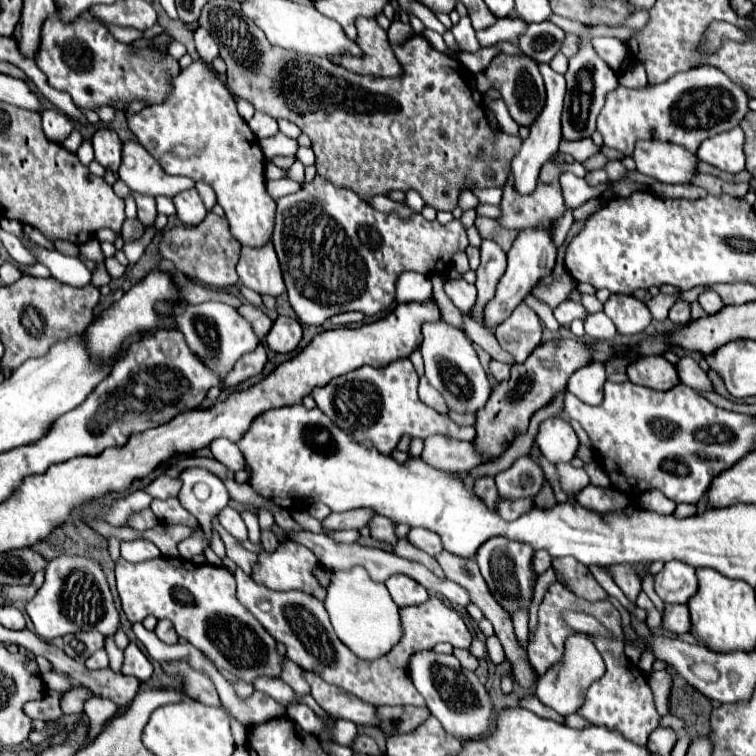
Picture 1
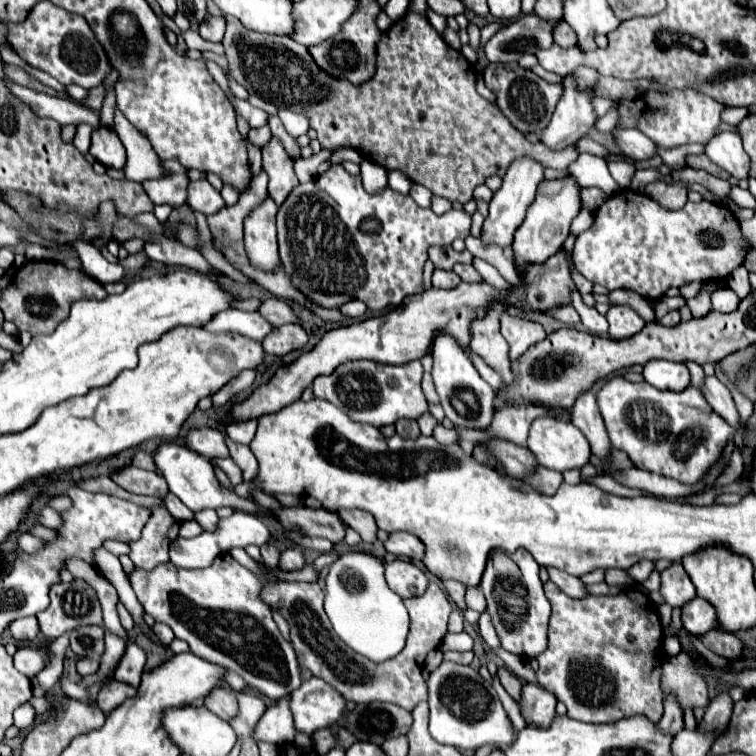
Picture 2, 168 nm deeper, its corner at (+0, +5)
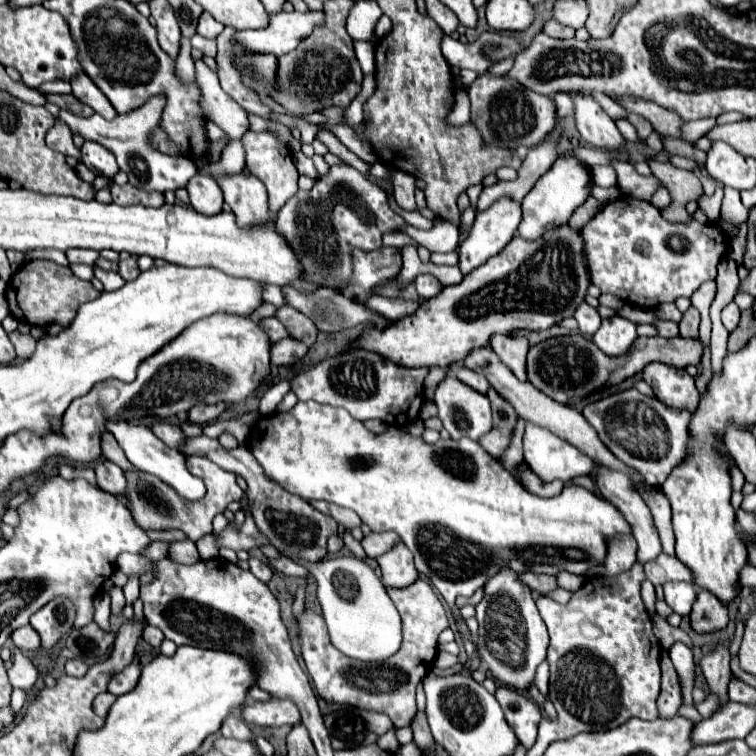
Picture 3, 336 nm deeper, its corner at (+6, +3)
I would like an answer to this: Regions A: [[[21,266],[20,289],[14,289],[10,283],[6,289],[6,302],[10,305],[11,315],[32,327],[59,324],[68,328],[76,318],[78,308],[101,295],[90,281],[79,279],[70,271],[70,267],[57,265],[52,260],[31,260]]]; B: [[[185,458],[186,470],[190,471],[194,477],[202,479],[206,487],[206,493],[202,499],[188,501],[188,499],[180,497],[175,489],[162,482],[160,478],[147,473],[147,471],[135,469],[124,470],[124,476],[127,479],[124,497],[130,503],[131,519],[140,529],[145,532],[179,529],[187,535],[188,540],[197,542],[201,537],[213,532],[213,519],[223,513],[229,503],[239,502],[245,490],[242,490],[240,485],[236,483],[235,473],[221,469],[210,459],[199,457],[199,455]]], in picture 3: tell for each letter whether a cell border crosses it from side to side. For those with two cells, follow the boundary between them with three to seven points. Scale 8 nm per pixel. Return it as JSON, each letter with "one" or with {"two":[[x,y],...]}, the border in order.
{"A":"one","B":"one"}

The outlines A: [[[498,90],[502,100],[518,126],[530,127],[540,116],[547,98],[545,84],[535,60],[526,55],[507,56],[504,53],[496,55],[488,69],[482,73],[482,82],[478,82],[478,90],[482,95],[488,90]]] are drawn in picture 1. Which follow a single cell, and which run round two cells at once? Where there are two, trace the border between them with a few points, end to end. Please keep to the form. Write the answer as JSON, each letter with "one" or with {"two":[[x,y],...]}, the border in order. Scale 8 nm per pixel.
{"A":"one"}

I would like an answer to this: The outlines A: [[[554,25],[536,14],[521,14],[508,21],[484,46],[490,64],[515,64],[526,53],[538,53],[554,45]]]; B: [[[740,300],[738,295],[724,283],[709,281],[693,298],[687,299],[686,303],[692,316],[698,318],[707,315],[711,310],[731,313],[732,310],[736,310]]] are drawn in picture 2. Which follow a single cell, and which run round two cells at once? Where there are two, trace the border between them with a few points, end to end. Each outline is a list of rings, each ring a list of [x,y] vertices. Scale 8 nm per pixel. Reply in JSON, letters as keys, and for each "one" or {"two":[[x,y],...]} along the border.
{"A":"one","B":{"two":[[723,285],[710,296],[712,309]]}}

